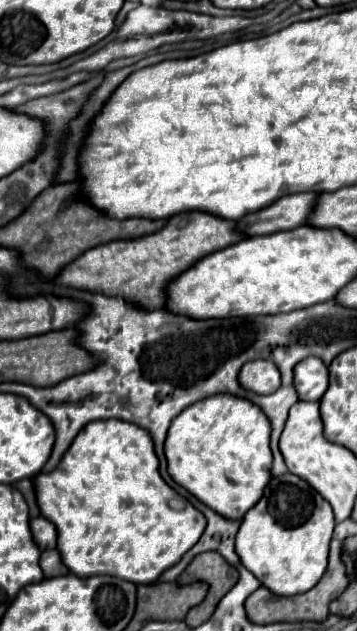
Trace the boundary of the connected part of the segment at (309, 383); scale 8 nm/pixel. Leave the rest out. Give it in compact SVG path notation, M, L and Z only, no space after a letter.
M308 357L294 367L294 387L302 401L320 401L328 389L330 371L318 357Z

